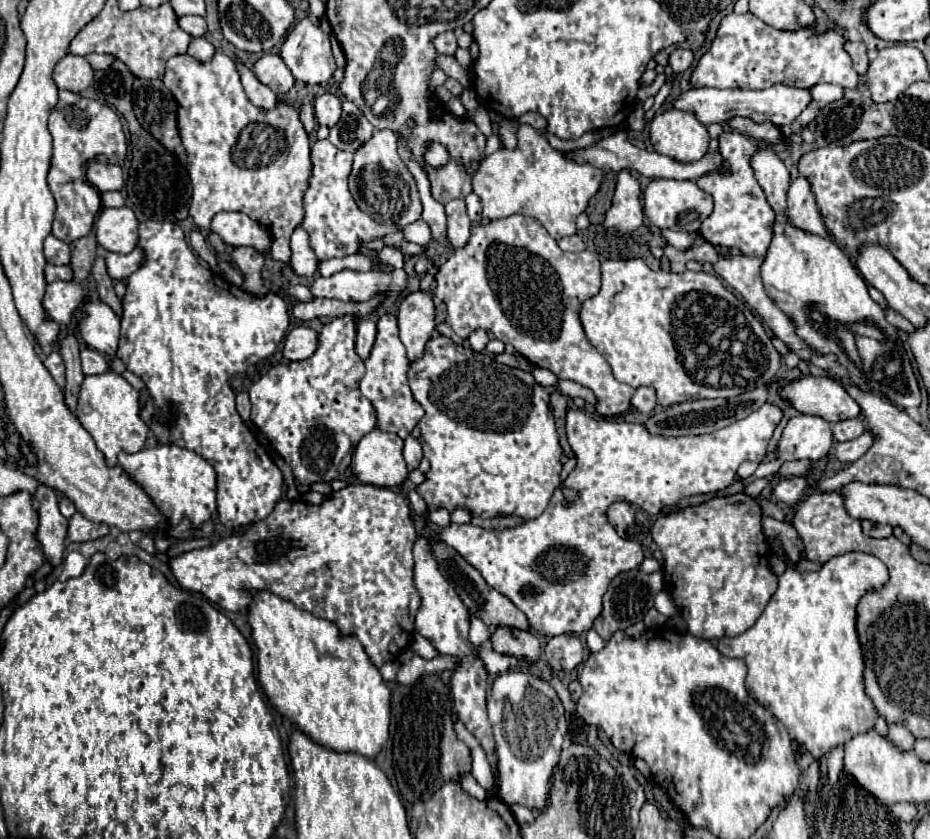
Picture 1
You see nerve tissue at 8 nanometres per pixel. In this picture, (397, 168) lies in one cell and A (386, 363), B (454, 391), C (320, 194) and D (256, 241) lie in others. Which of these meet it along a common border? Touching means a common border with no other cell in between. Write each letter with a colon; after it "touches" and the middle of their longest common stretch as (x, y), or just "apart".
A: apart
B: apart
C: touches (357, 203)
D: apart

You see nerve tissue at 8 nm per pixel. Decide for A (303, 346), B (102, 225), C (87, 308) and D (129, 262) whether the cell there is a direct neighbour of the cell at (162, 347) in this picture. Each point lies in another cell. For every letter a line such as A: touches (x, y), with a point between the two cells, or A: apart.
A: touches (283, 338)
B: touches (138, 234)
C: touches (119, 335)
D: touches (141, 263)

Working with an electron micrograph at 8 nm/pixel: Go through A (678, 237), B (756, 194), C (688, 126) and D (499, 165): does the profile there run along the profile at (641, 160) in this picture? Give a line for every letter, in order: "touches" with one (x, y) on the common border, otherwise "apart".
A: apart
B: touches (723, 160)
C: touches (676, 158)
D: touches (584, 162)

